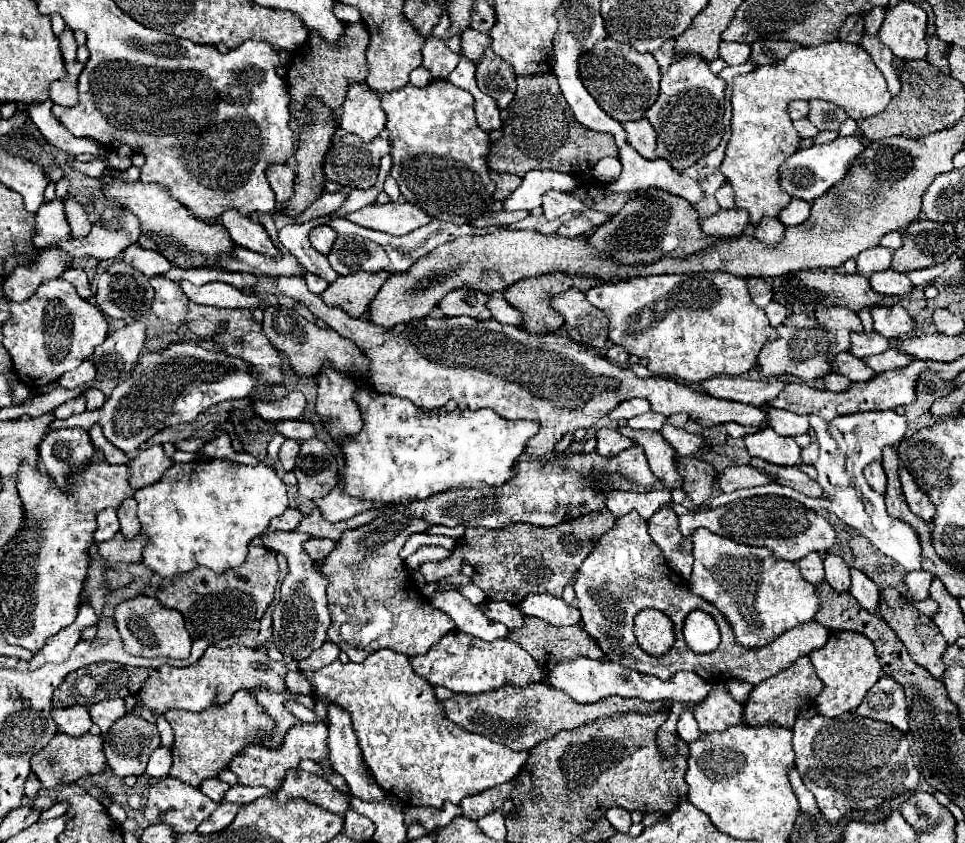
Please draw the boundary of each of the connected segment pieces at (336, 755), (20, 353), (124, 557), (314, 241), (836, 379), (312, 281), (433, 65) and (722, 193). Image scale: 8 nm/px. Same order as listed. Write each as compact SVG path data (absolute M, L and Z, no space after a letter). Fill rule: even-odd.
M329 705L329 751L331 767L345 777L353 797L363 801L385 797L385 791L375 783L373 775L363 763L349 713L337 705Z
M57 277L43 283L31 299L22 303L11 302L11 317L9 321L5 321L3 327L3 345L13 359L13 369L19 381L25 383L29 389L37 389L55 383L63 373L77 369L93 353L93 349L101 345L101 341L105 341L107 331L109 323L103 313L93 303L81 299L69 281Z
M117 533L113 539L103 541L103 543L95 543L97 545L97 555L107 563L141 563L141 551L143 545L147 543L145 537L135 537L131 541L127 541L121 533Z
M317 225L311 231L311 245L313 245L313 249L317 249L323 255L329 253L329 249L333 247L335 239L337 239L337 233L329 225Z
M829 373L823 377L823 383L825 383L825 389L833 391L833 393L841 393L841 391L847 391L851 381L845 377L845 375L839 375L839 373Z
M305 273L303 275L305 277L305 283L307 283L307 287L313 291L313 293L317 293L317 295L321 295L327 287L329 287L329 283L325 281L325 279L321 279L321 277L317 277L317 275L311 275L311 273Z
M425 39L421 53L423 53L421 65L431 71L433 79L447 79L459 61L459 55L451 53L447 45L441 43L441 39Z
M723 183L715 197L717 197L717 203L721 209L733 209L735 207L735 193L733 193L729 183Z

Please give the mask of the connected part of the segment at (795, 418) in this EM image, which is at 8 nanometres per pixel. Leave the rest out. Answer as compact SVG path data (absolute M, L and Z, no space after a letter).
M767 407L769 425L783 437L797 437L809 431L809 417L807 415L793 415L789 411Z

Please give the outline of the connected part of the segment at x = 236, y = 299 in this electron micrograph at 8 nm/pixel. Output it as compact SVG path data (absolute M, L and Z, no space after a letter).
M189 281L179 283L183 293L199 305L213 305L213 307L231 307L231 309L255 309L263 307L263 301L253 291L243 291L227 283L207 283L207 285L193 285Z

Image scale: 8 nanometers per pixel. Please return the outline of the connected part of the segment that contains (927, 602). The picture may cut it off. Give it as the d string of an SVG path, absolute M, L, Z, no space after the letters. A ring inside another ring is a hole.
M923 599L923 601L909 601L919 613L927 615L927 617L933 617L937 613L937 603L931 601L931 599Z

